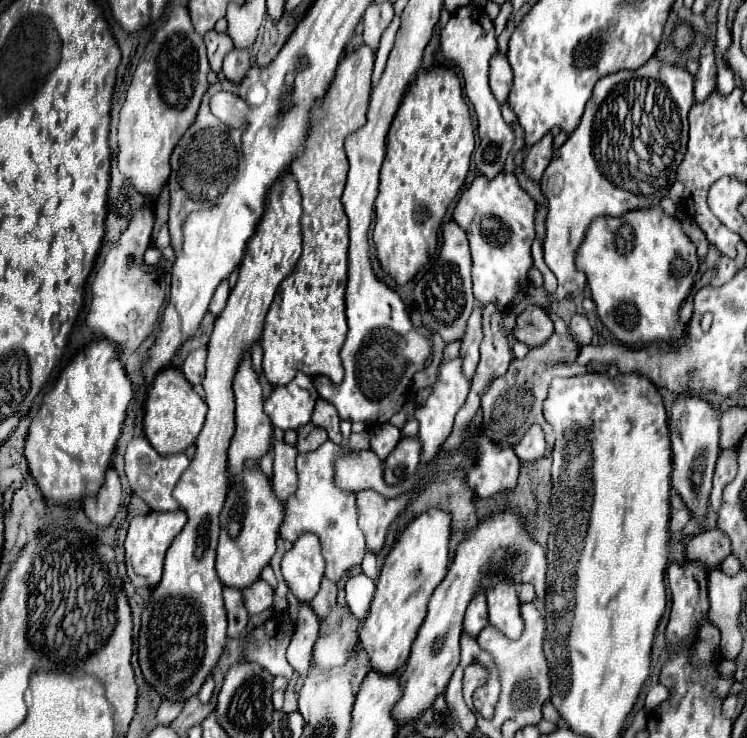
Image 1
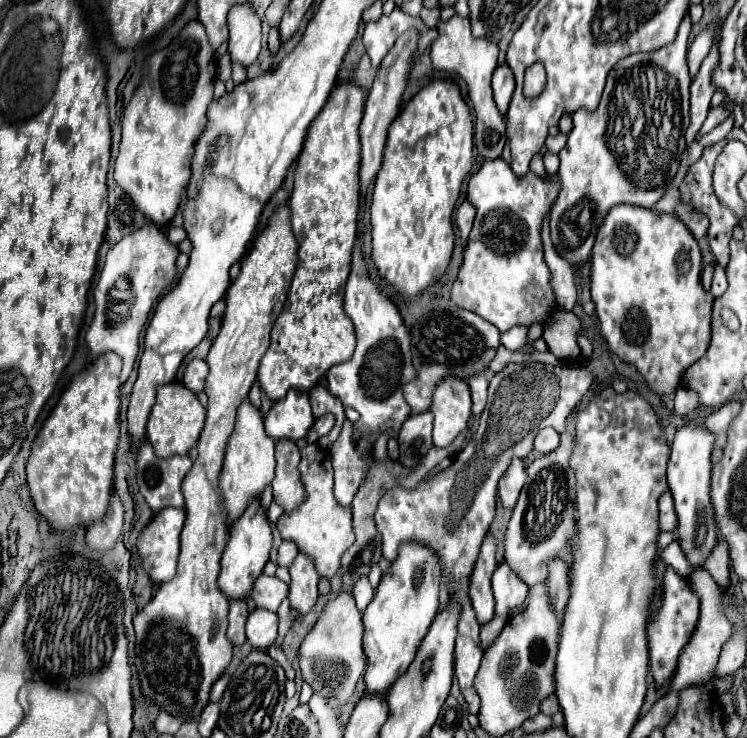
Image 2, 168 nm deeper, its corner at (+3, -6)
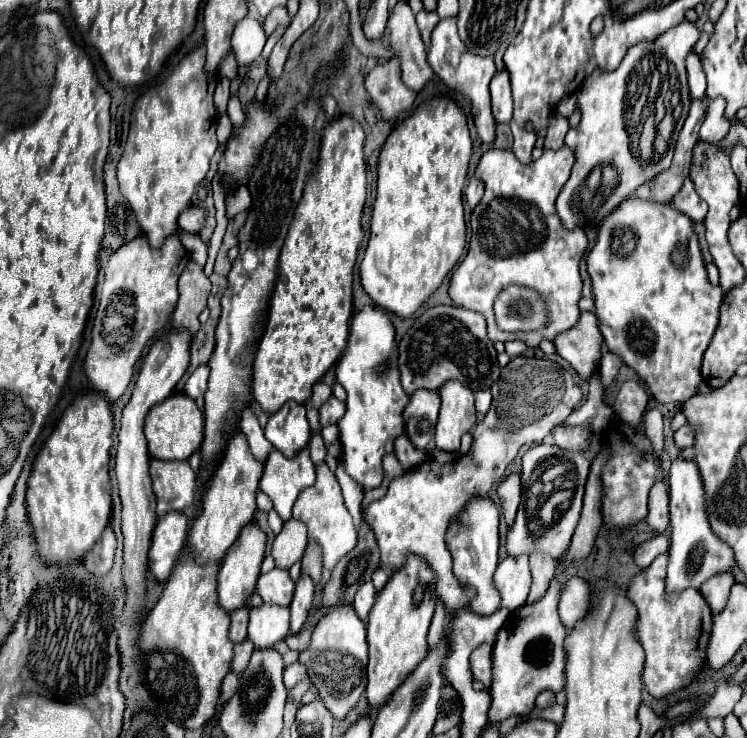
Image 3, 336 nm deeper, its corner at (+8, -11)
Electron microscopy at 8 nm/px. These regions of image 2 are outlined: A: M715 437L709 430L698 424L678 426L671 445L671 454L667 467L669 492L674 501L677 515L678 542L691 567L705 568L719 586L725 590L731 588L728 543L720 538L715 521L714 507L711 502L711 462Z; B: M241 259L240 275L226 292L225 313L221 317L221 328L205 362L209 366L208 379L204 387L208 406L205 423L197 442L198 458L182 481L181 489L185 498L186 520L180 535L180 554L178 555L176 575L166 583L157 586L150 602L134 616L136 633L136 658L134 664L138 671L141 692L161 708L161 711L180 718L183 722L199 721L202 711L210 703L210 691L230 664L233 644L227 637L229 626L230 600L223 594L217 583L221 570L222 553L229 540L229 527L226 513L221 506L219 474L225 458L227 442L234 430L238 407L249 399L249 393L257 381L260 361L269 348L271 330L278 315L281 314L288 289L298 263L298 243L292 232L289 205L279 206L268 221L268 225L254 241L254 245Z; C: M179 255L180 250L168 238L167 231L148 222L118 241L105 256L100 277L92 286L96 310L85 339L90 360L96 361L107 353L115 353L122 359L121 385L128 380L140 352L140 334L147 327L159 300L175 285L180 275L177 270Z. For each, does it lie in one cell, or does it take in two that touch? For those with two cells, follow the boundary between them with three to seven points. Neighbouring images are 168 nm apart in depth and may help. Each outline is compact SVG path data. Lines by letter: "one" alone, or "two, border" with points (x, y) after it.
A: two, border (720, 538), (710, 552), (710, 555), (703, 562), (703, 566)
B: one
C: one

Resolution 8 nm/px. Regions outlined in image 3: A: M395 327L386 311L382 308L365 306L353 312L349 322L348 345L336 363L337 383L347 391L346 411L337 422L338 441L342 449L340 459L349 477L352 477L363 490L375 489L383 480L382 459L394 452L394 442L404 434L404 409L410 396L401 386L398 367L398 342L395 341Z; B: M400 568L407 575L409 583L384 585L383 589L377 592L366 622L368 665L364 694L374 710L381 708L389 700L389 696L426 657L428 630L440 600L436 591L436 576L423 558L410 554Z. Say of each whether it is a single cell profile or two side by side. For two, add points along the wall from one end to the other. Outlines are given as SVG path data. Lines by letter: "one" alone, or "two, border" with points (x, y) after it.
A: one
B: one

